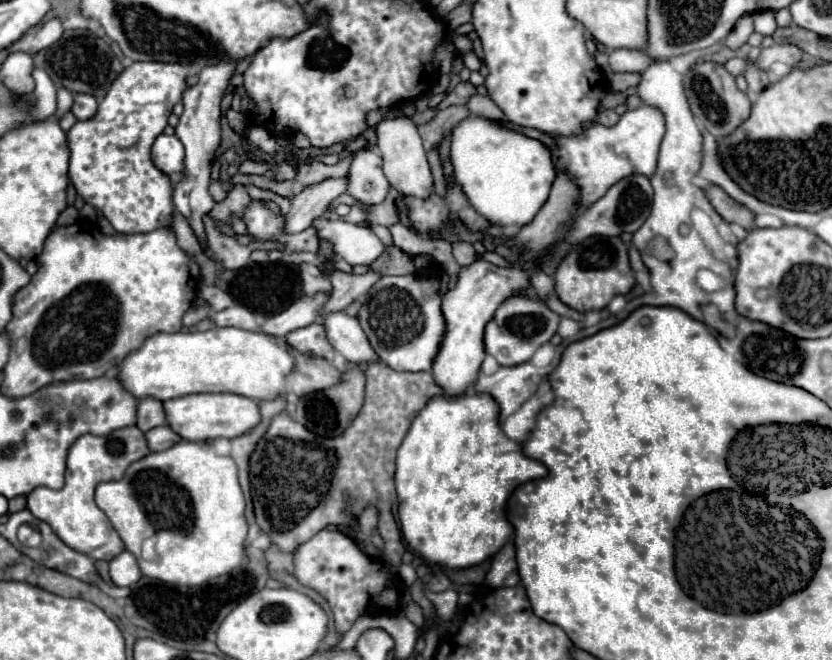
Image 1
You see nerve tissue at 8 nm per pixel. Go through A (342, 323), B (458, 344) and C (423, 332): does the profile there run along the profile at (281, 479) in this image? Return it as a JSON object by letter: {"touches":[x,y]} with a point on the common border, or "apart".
{"A":{"touches":[371,362]},"B":{"touches":[436,382]},"C":{"touches":[403,370]}}

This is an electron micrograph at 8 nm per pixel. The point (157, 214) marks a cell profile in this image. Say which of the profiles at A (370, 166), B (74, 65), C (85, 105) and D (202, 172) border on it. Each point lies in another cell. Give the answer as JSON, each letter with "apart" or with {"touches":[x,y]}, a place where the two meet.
{"A":"apart","B":{"touches":[113,81]},"C":{"touches":[93,115]},"D":{"touches":[172,195]}}

